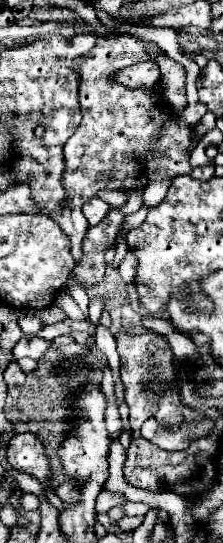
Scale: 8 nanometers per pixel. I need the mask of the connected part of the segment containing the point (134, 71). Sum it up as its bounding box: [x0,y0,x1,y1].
[118,62,160,90]

